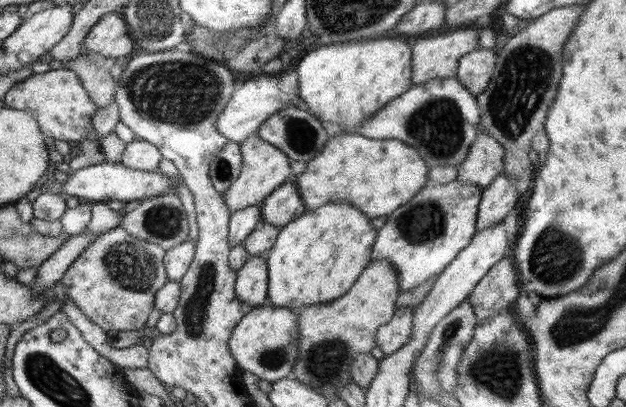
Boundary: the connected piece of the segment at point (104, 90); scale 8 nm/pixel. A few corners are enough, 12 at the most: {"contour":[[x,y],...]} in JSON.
{"contour":[[90,54],[70,62],[52,59],[50,69],[75,72],[97,108],[115,100],[110,70]]}

